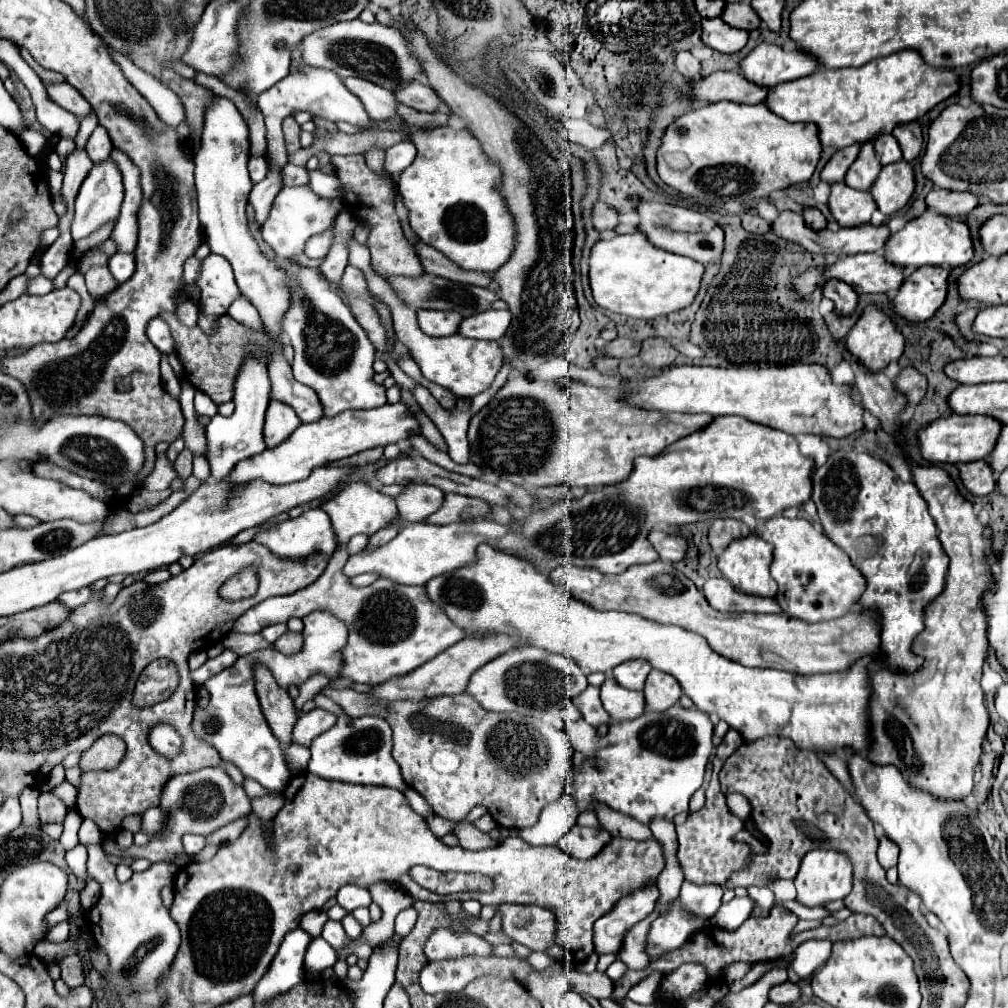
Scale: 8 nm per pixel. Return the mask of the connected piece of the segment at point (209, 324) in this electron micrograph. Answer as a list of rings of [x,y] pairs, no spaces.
[[[211,253],[203,259],[201,275],[195,283],[201,289],[197,325],[205,335],[213,335],[219,317],[227,313],[233,299],[239,295],[233,269],[221,255]]]

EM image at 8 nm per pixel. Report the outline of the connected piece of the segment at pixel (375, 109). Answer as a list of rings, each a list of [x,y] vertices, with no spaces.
[[[347,77],[343,79],[345,87],[357,95],[365,107],[367,113],[381,113],[381,119],[391,119],[391,117],[397,117],[397,107],[401,105],[397,101],[397,97],[383,89],[383,87],[377,87],[375,83],[367,81],[367,79],[359,79],[359,77]]]

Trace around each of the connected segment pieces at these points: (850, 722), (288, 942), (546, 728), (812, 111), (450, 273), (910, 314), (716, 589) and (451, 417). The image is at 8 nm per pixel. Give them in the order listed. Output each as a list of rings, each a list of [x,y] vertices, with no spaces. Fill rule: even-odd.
[[[487,543],[477,547],[477,561],[465,567],[459,567],[451,573],[439,575],[431,579],[427,585],[429,597],[445,609],[449,619],[463,627],[467,633],[509,633],[519,635],[523,645],[535,645],[553,653],[561,653],[573,659],[579,667],[587,667],[591,671],[607,673],[619,663],[629,659],[645,659],[653,665],[653,669],[665,671],[673,675],[683,691],[693,699],[695,707],[705,713],[715,713],[719,719],[727,721],[729,727],[737,729],[743,735],[743,741],[755,741],[767,735],[789,737],[801,749],[819,751],[841,751],[843,747],[853,747],[859,753],[865,753],[869,747],[869,719],[867,719],[867,699],[869,679],[867,679],[867,663],[869,657],[861,659],[853,669],[845,673],[823,673],[799,677],[795,673],[785,673],[777,669],[749,669],[735,661],[729,661],[717,655],[705,639],[673,625],[659,625],[649,619],[641,619],[639,615],[617,613],[617,611],[595,611],[585,603],[571,599],[571,595],[553,585],[545,573],[537,571],[529,561],[521,557],[507,555],[503,551],[493,549]]]
[[[293,929],[289,931],[289,935],[285,935],[273,963],[269,965],[269,969],[265,971],[265,975],[261,977],[253,991],[255,1005],[269,1003],[271,999],[287,993],[305,979],[303,955],[309,941],[311,937],[301,929]]]
[[[325,689],[323,695],[331,697],[343,707],[349,717],[381,715],[393,729],[393,759],[401,767],[405,783],[421,793],[433,807],[435,815],[461,821],[475,805],[485,805],[491,817],[505,829],[533,827],[541,809],[555,801],[571,781],[571,747],[563,731],[543,723],[535,717],[523,717],[515,713],[487,711],[471,695],[439,695],[421,701],[379,701],[375,703],[369,693],[357,693],[353,689]],[[509,761],[509,769],[501,763]]]
[[[905,49],[885,59],[875,59],[859,69],[817,69],[809,77],[801,77],[795,81],[779,83],[775,89],[769,91],[769,99],[765,101],[771,111],[781,115],[787,121],[813,121],[819,127],[819,139],[823,147],[835,145],[839,149],[849,145],[859,145],[865,141],[875,139],[877,135],[891,133],[893,127],[909,121],[917,121],[927,111],[931,111],[937,103],[955,95],[961,87],[959,75],[949,67],[931,67],[925,63],[919,51]]]
[[[421,241],[415,243],[413,247],[417,249],[417,255],[421,259],[425,273],[429,273],[429,275],[437,275],[437,277],[457,281],[457,283],[467,283],[467,285],[481,285],[481,287],[489,287],[489,283],[491,283],[491,277],[487,273],[459,269],[453,261],[445,259],[445,255],[441,255],[437,249],[433,249]]]
[[[919,267],[901,285],[893,297],[895,311],[907,321],[927,321],[947,299],[951,269]]]
[[[725,577],[709,579],[703,587],[703,593],[711,607],[717,611],[751,611],[751,613],[781,613],[781,605],[775,597],[761,597],[761,595],[747,595],[737,591]]]
[[[417,387],[413,391],[413,397],[417,399],[417,403],[421,405],[423,413],[437,425],[437,429],[441,431],[445,443],[447,443],[447,453],[449,457],[459,463],[471,463],[471,455],[469,455],[469,443],[467,443],[467,425],[471,419],[471,413],[467,411],[469,407],[469,399],[459,399],[455,411],[445,411],[439,401],[429,393],[429,389],[425,387]]]

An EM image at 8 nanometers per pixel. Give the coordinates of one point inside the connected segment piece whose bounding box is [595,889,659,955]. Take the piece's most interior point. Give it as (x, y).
(610, 930)

